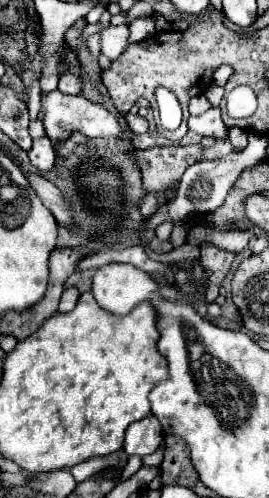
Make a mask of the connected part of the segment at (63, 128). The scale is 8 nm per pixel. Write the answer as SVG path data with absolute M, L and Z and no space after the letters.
M59 90L45 92L45 94L41 94L41 106L45 110L45 116L43 116L45 132L53 140L53 144L57 144L57 140L69 138L69 134L77 132L77 130L81 134L89 136L89 138L111 138L111 136L119 138L121 136L121 128L119 128L115 116L109 114L103 106L89 102L81 94L79 96L67 96L67 94L59 92Z

